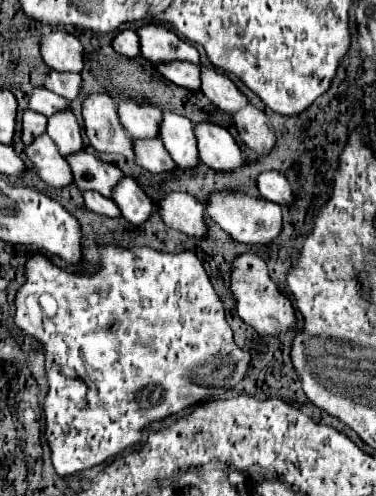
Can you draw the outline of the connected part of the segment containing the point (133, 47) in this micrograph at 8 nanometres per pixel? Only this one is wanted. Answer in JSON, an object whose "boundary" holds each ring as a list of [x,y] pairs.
{"boundary":[[[123,29],[115,35],[115,39],[111,41],[111,47],[119,53],[119,55],[125,55],[125,57],[139,57],[141,55],[141,49],[139,49],[139,37],[135,31],[131,29]]]}

